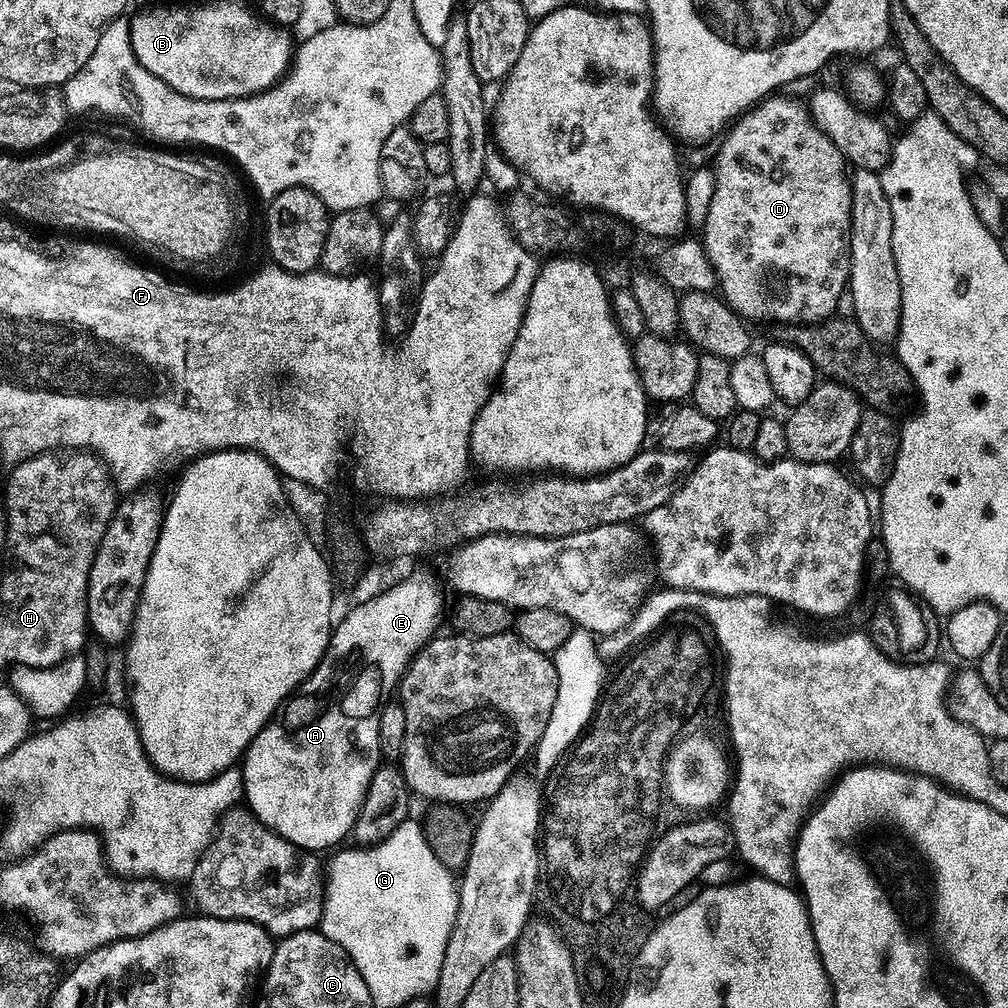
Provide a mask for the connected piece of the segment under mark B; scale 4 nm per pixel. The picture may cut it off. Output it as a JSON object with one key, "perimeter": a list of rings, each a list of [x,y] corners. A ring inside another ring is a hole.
{"perimeter":[[[183,2],[177,4],[156,4],[153,8],[144,8],[136,17],[131,17],[130,38],[132,52],[138,58],[141,68],[148,71],[148,75],[162,78],[164,84],[169,84],[173,92],[186,94],[188,98],[199,100],[238,100],[241,96],[263,94],[271,88],[290,67],[294,55],[294,40],[287,27],[273,22],[257,14],[246,5],[236,8],[232,6],[232,32],[238,34],[190,34],[190,14]]]}

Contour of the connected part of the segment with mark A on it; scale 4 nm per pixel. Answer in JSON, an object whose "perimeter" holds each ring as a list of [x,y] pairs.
{"perimeter":[[[326,649],[317,668],[308,676],[312,684],[304,681],[302,693],[291,697],[283,705],[278,718],[273,719],[250,742],[242,757],[242,783],[244,800],[253,816],[258,820],[270,822],[272,831],[284,840],[290,841],[297,850],[319,853],[320,848],[335,849],[340,839],[351,833],[356,824],[356,816],[360,812],[362,802],[366,798],[366,790],[370,786],[370,778],[378,775],[382,757],[379,748],[379,716],[376,708],[372,712],[344,712],[344,696],[348,696],[348,688],[344,688],[344,664],[340,664],[340,656]]]}

